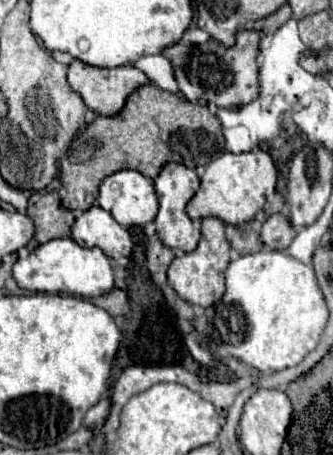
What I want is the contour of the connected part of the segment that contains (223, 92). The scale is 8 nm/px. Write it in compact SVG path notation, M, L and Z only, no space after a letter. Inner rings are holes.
M241 30L237 34L237 44L225 48L217 40L209 40L203 46L199 44L175 44L163 50L163 54L171 60L175 78L179 82L179 92L197 102L205 98L207 102L215 102L221 108L229 106L245 106L259 96L259 80L257 80L257 52L259 52L261 34L257 30Z

